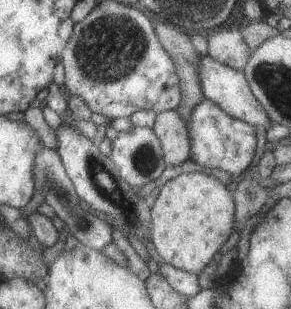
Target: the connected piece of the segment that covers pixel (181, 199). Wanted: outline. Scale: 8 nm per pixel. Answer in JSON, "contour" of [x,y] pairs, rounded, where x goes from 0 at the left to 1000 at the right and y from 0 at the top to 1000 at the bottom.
{"contour":[[[625,560],[553,605],[519,673],[519,780],[567,851],[687,883],[756,816],[808,735],[808,647],[777,599],[735,566]]]}

